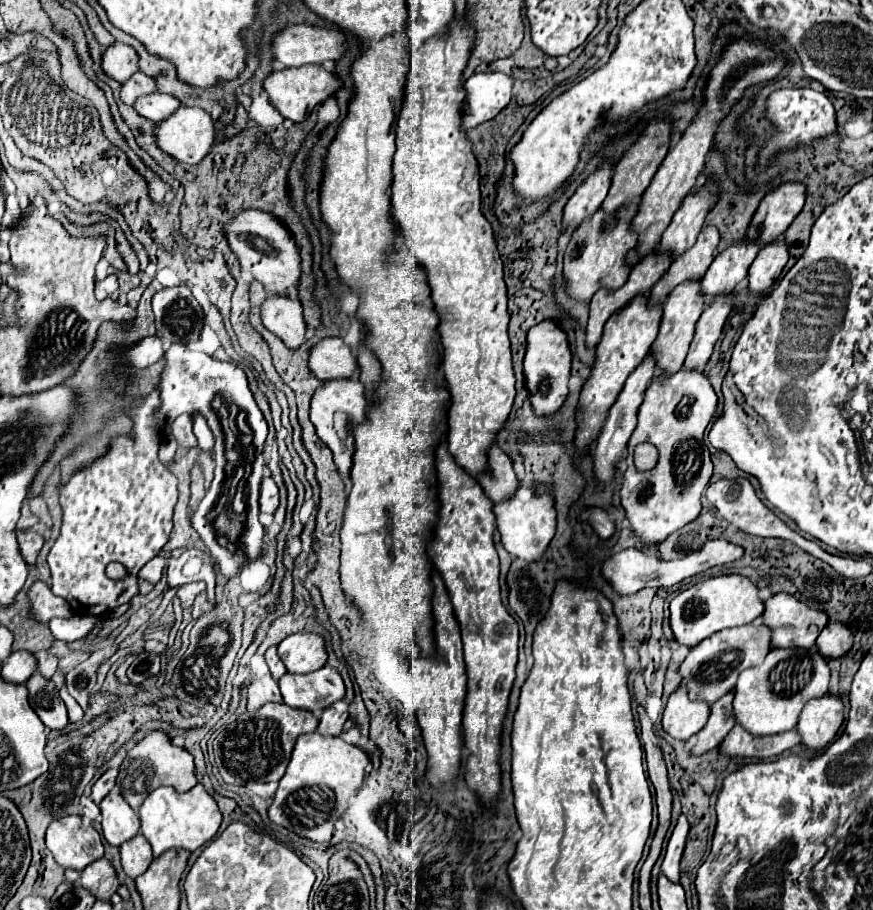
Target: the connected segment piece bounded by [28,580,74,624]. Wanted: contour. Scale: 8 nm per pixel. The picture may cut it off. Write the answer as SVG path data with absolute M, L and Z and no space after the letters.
M42 580L32 584L32 598L30 600L32 620L48 624L54 617L70 618L74 615L70 604L64 598L55 596L50 590L48 584L44 584Z

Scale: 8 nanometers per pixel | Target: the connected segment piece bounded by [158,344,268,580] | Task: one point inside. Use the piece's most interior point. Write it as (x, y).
(228, 521)

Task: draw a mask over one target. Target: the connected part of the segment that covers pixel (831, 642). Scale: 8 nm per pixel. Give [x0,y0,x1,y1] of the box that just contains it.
[816,622,852,660]

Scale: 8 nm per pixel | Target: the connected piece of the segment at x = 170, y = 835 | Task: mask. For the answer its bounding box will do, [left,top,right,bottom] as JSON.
[138,784,222,858]

